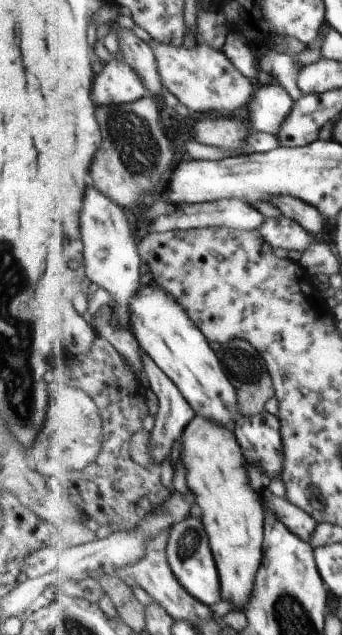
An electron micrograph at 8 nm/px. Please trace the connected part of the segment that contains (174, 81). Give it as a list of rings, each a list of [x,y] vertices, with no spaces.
[[[159,39],[149,43],[155,51],[164,87],[181,103],[197,113],[235,113],[245,108],[253,98],[259,84],[246,77],[224,53],[207,43],[200,42],[193,49],[167,45]]]

